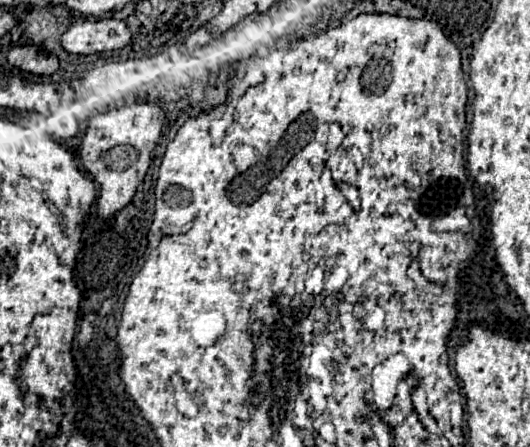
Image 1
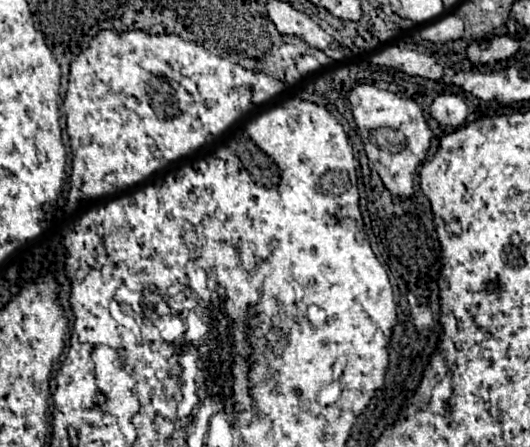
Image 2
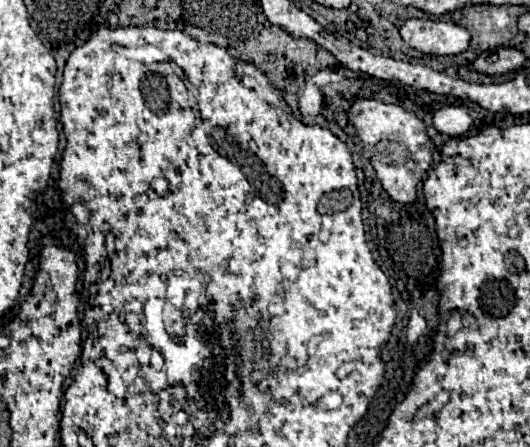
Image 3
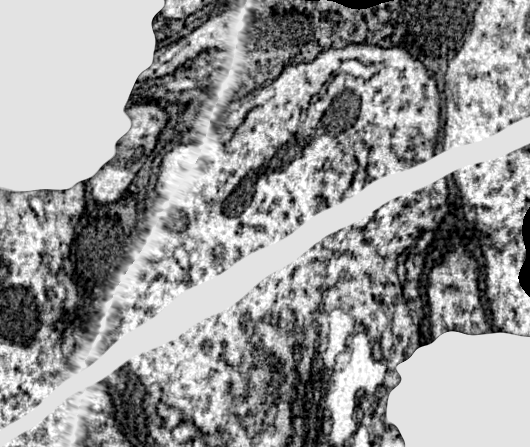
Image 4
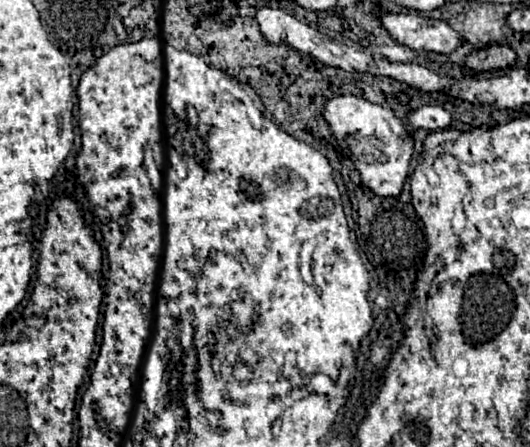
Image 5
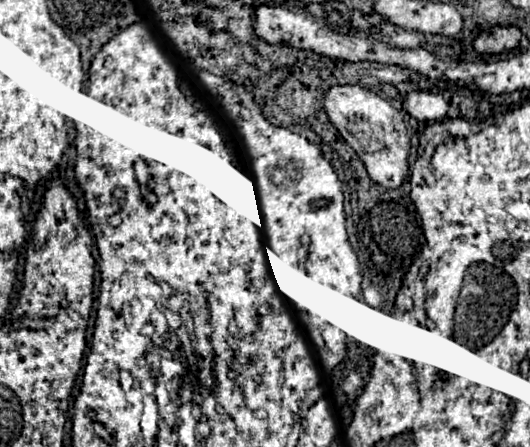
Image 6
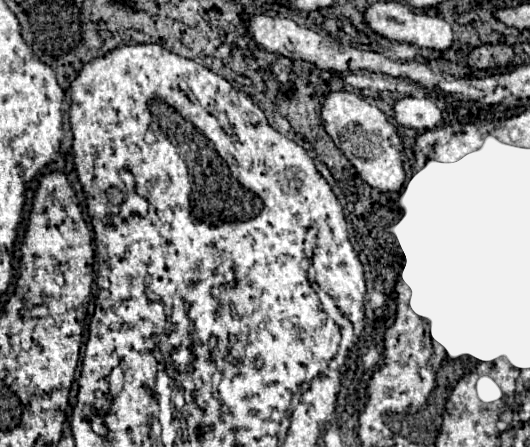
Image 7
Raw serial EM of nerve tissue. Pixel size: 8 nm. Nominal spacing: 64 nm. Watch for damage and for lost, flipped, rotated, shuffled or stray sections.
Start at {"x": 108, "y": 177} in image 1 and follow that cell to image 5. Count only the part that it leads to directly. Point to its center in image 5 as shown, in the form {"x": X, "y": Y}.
{"x": 375, "y": 139}

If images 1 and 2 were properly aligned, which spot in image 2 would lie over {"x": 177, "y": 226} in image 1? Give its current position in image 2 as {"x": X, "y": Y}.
{"x": 340, "y": 211}

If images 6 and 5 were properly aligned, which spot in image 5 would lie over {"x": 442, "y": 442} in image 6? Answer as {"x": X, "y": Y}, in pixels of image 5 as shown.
{"x": 459, "y": 424}

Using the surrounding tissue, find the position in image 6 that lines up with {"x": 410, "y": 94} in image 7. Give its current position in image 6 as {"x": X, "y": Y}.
{"x": 411, "y": 83}

